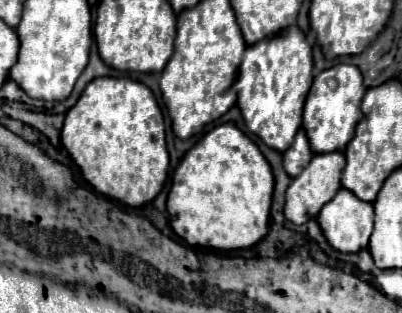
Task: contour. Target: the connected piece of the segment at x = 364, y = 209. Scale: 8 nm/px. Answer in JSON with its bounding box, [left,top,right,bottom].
[317,188,373,254]

